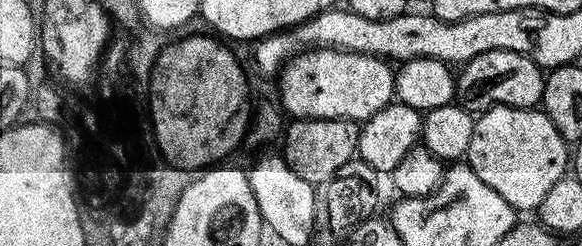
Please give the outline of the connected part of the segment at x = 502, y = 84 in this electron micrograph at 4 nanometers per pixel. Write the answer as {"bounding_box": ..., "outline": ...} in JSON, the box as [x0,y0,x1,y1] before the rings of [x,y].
{"bounding_box":[456,50,546,112],"outline":[[[493,50],[465,63],[456,74],[456,98],[465,110],[481,112],[493,106],[535,109],[544,96],[546,74],[541,66],[520,52]]]}

